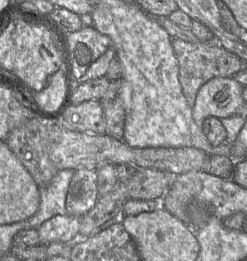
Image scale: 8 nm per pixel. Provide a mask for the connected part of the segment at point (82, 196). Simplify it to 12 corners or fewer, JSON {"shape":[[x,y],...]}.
{"shape":[[76,169],[66,213],[82,217],[98,198],[97,171]]}

